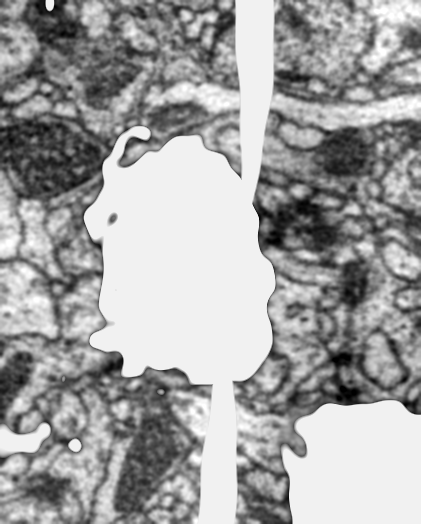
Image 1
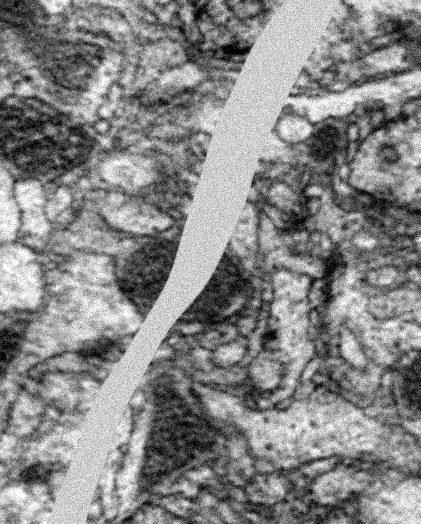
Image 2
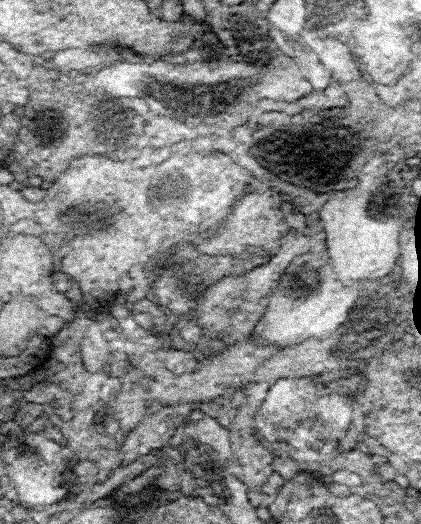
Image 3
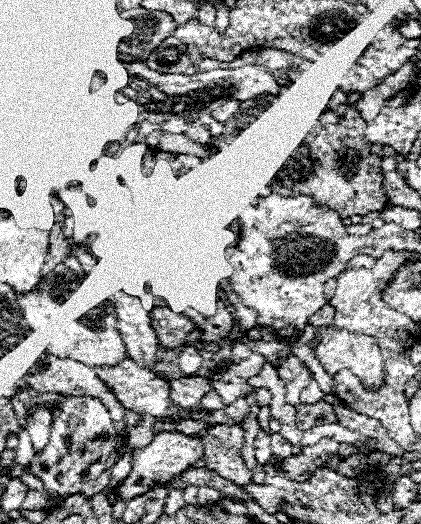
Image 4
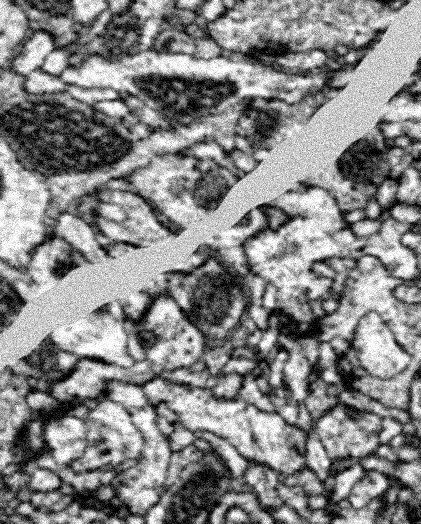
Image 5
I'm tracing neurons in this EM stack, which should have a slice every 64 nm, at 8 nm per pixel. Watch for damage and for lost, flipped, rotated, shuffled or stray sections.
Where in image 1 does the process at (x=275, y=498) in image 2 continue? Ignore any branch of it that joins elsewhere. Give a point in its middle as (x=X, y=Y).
(x=273, y=487)

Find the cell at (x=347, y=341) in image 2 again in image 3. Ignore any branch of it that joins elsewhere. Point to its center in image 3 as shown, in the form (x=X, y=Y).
(x=17, y=320)

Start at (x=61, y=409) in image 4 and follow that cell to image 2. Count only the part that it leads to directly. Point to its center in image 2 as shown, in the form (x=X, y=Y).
(x=59, y=390)

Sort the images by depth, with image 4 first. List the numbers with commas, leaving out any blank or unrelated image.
4, 3, 5, 1, 2

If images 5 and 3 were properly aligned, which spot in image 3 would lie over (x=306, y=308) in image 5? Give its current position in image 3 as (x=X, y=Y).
(x=85, y=290)

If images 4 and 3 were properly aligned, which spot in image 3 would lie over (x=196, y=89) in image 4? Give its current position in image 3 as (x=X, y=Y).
(x=178, y=88)

